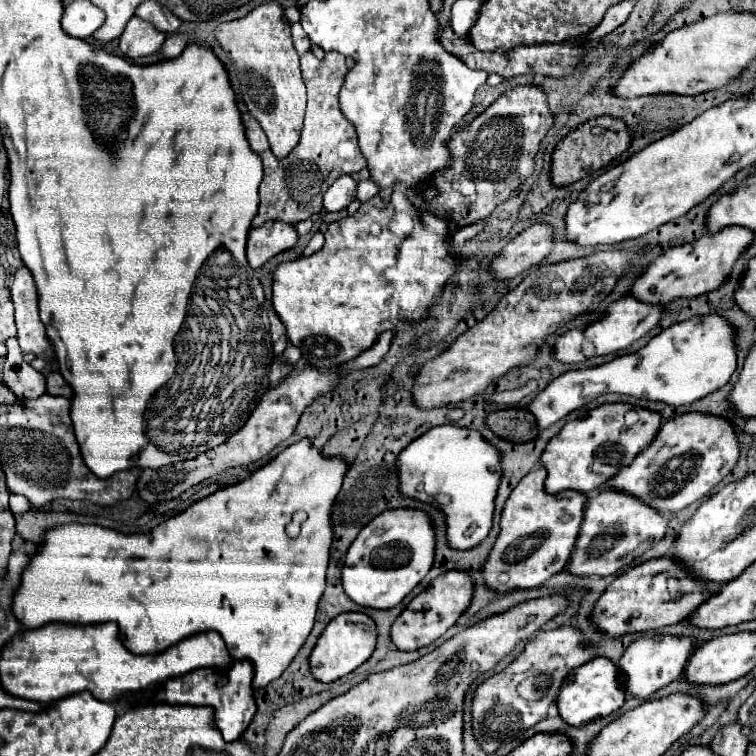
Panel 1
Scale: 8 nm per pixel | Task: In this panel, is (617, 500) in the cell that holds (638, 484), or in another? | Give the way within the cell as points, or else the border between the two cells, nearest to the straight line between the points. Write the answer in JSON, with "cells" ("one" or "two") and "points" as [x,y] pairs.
{"cells":"two","points":[[606,486],[634,495],[637,499],[640,499],[640,502],[653,507],[660,514],[669,515]]}

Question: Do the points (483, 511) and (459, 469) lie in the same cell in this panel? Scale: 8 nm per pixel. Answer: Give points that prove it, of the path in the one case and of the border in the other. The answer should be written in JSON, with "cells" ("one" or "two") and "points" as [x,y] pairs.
{"cells":"one","points":[[468,490]]}

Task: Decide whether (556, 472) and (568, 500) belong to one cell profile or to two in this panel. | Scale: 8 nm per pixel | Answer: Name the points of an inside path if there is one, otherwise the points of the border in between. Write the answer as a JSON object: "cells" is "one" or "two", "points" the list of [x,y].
{"cells":"two","points":[[541,465],[545,466],[547,470],[547,479],[545,479],[544,486],[548,492],[555,494],[566,490],[573,490],[589,495]]}

